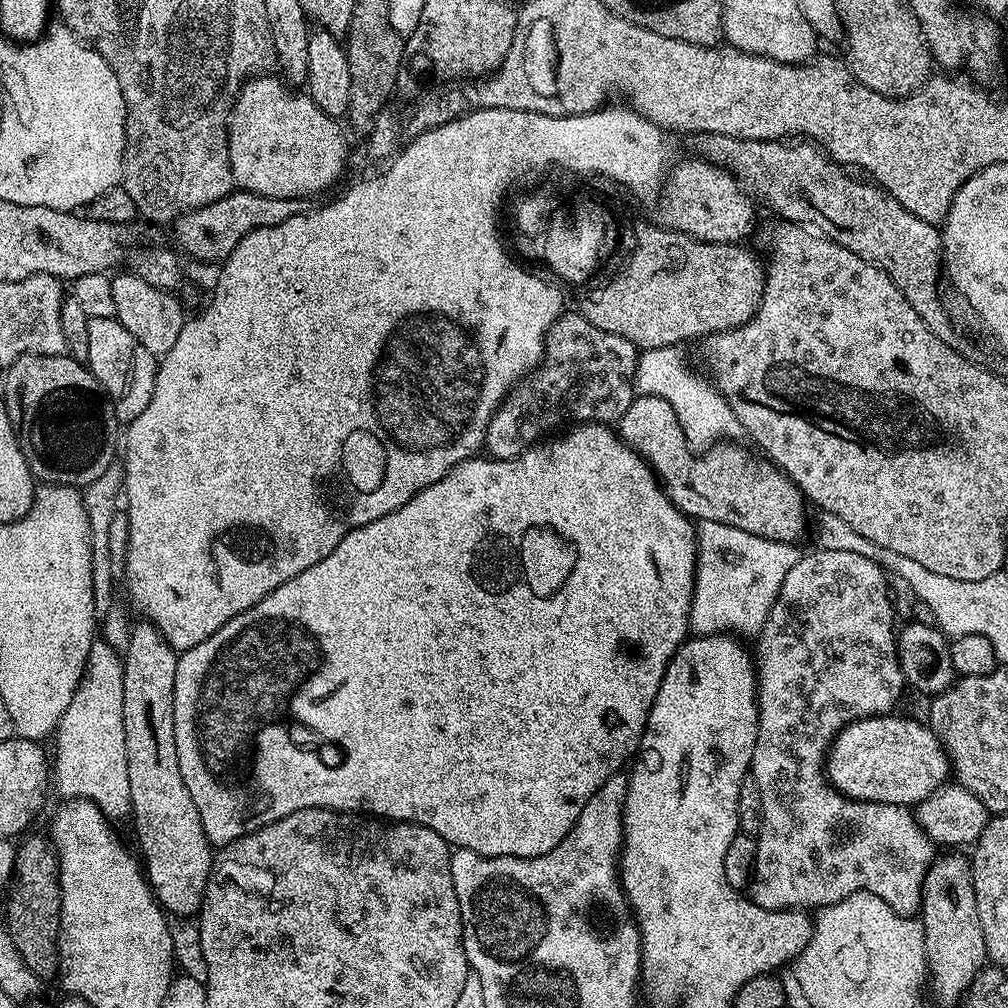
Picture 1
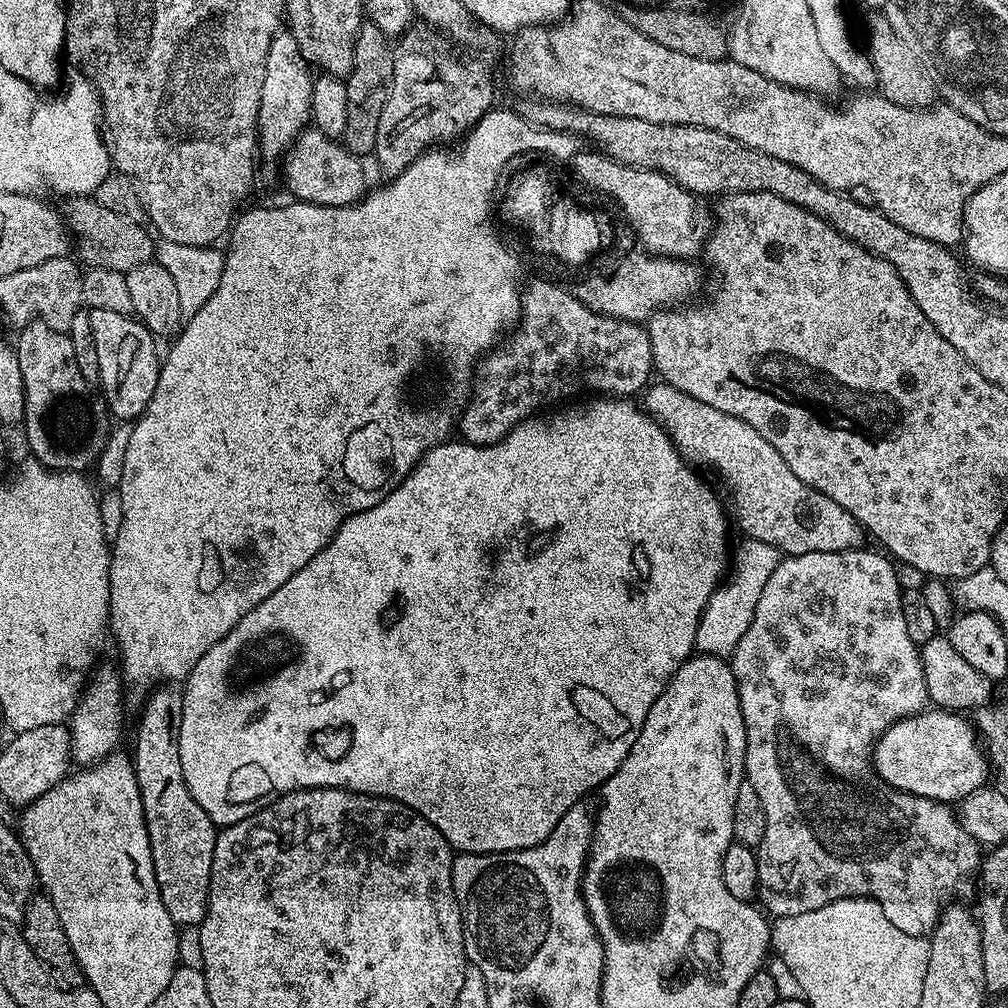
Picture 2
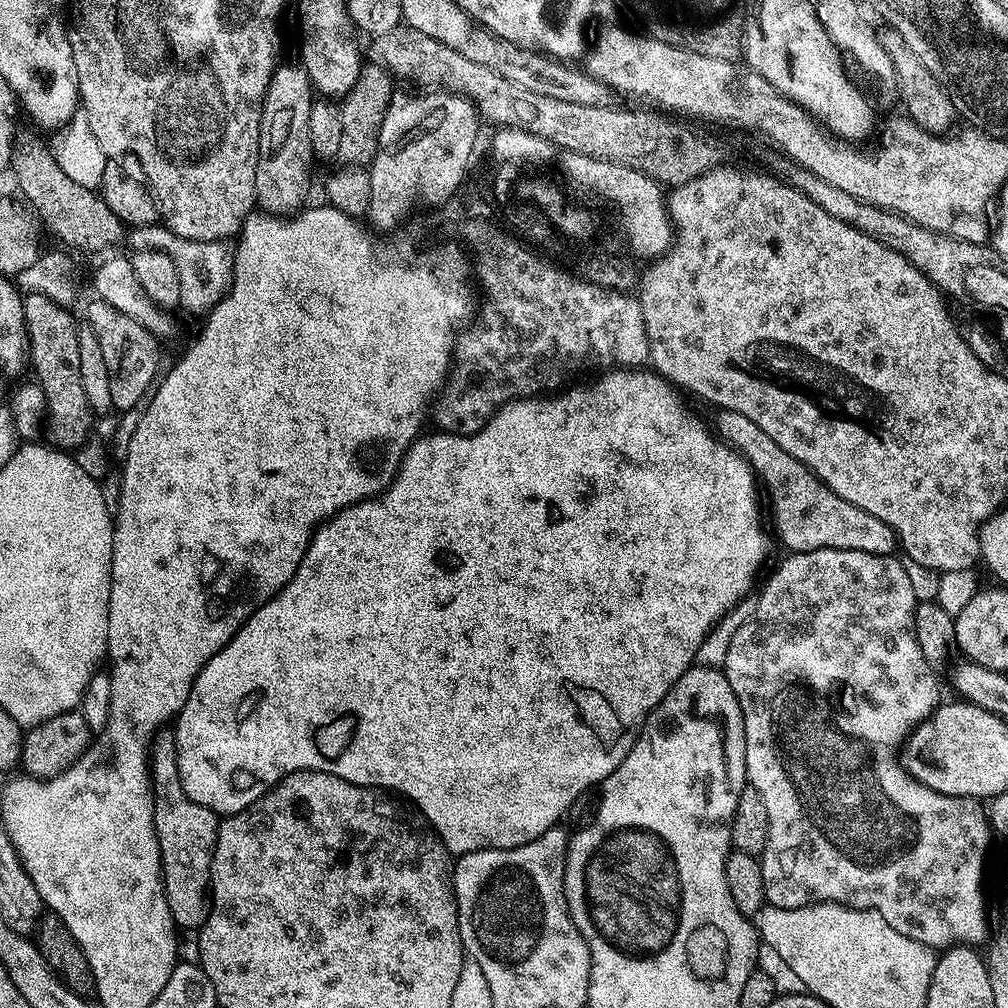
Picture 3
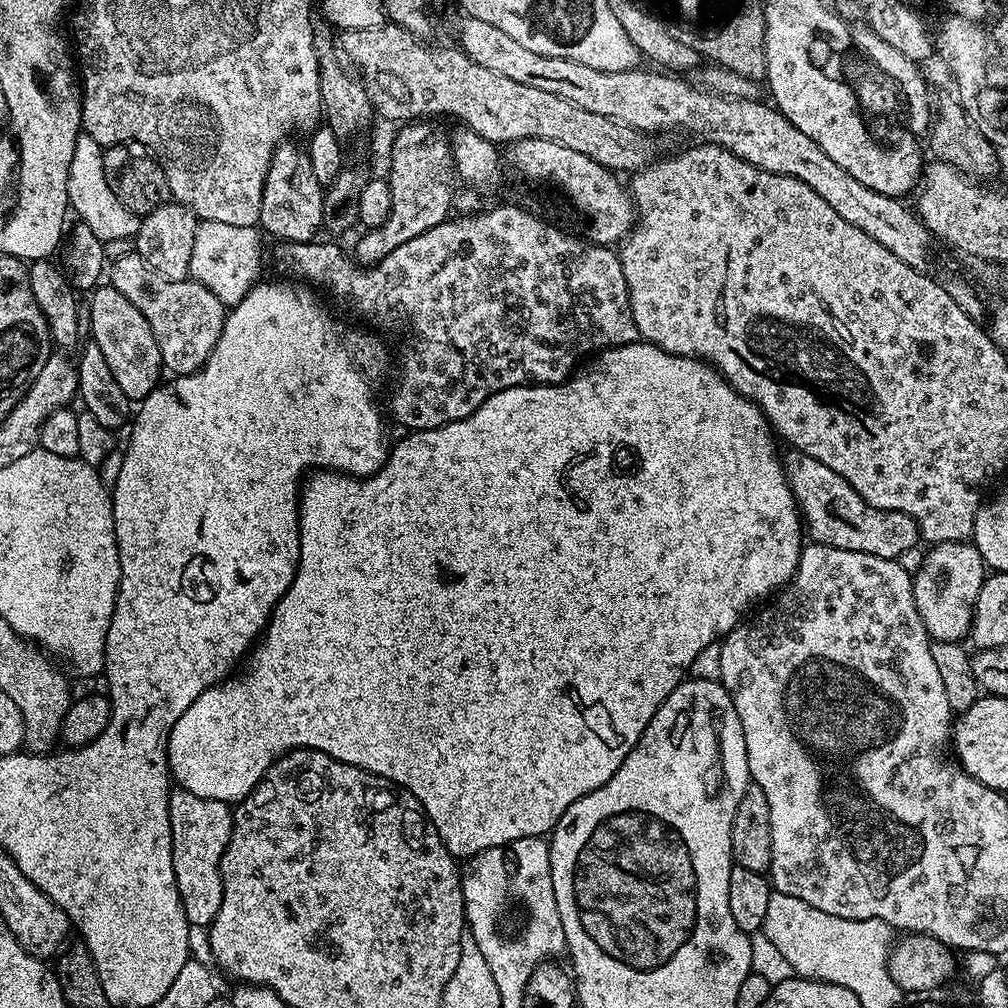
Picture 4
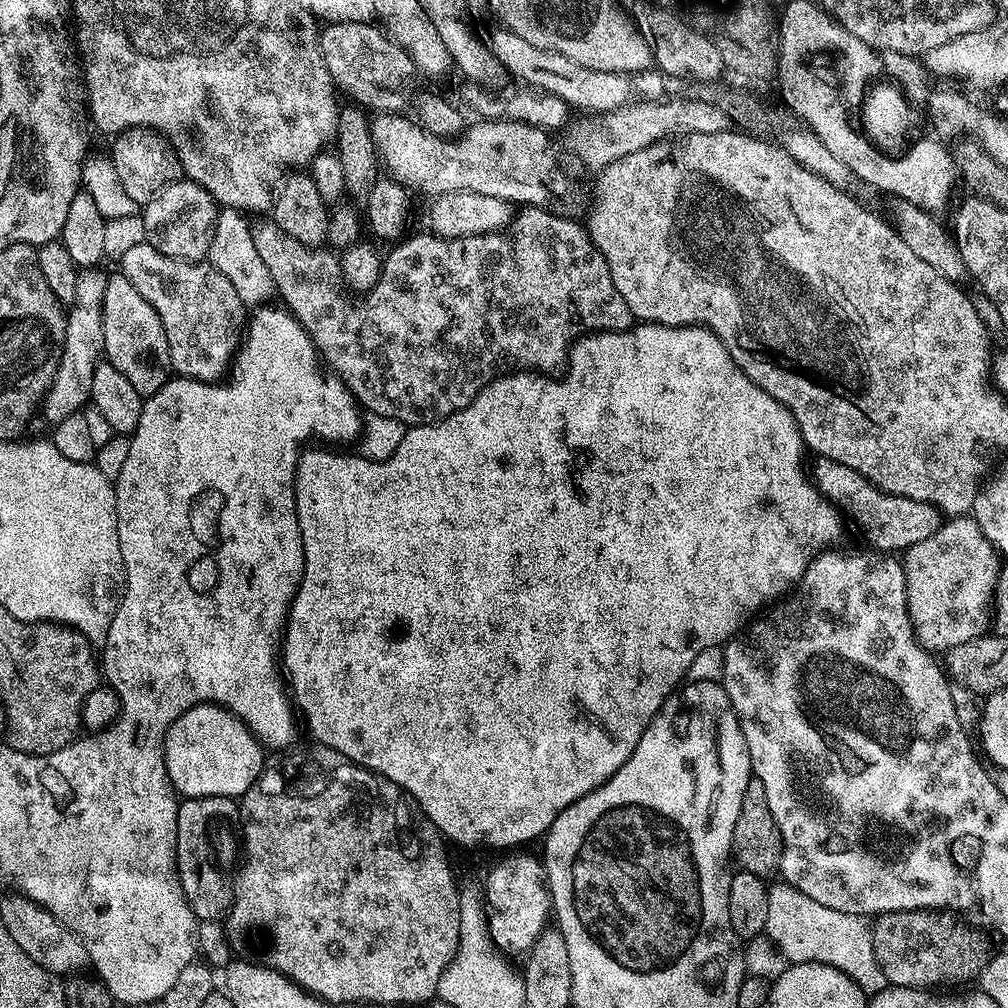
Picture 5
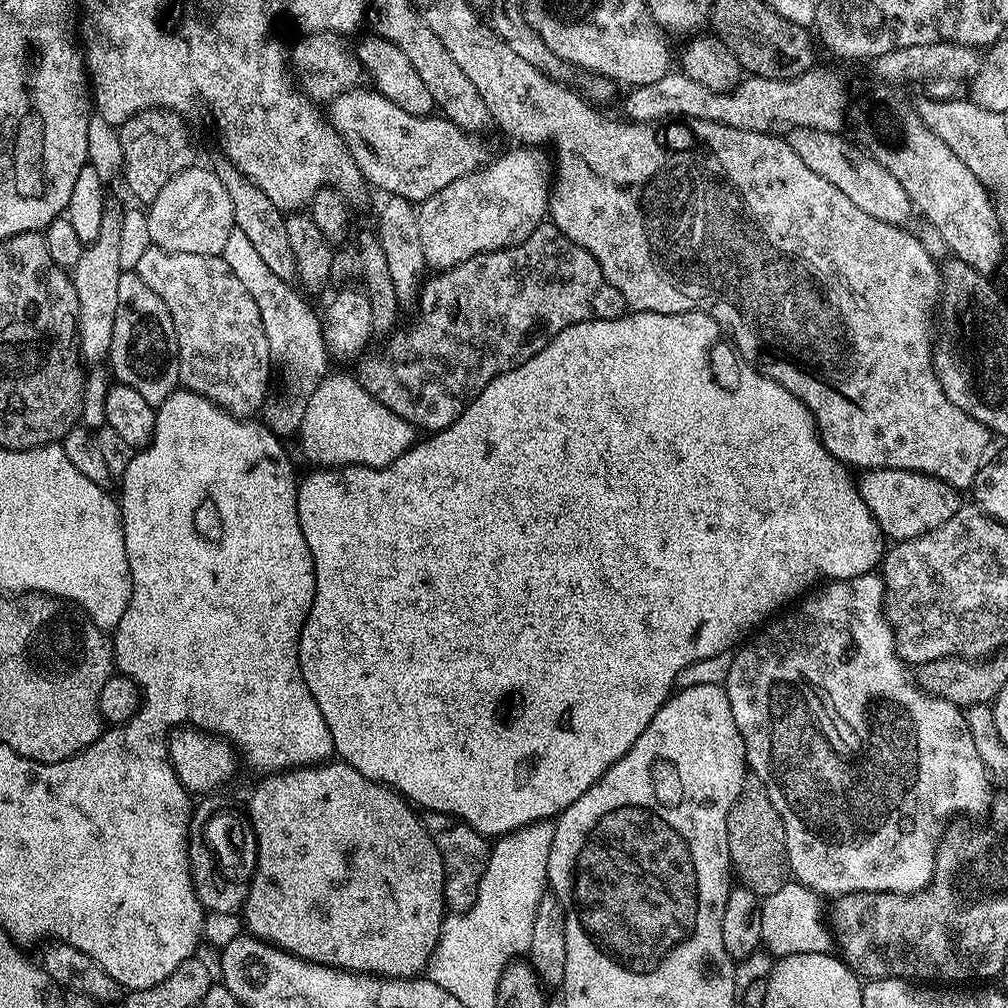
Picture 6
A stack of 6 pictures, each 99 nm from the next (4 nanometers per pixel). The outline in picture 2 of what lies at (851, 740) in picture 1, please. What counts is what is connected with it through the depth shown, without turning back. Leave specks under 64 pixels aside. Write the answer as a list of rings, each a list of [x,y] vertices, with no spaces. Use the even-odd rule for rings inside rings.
[[[925,710],[890,726],[876,742],[876,773],[892,788],[931,800],[959,802],[974,794],[989,779],[990,761],[978,743],[973,721],[964,719],[968,718],[959,712]]]

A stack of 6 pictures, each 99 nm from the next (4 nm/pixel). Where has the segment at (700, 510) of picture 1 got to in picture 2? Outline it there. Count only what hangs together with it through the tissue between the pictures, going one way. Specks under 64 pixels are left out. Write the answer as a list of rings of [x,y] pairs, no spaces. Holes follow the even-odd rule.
[[[663,382],[653,383],[643,396],[643,411],[662,425],[689,465],[705,464],[720,475],[728,491],[726,511],[747,539],[766,542],[784,556],[845,552],[865,543],[864,527],[834,498],[826,498],[826,494],[802,482],[750,422],[742,422],[734,414],[722,414],[722,410],[714,410],[714,406],[706,406],[706,402],[698,402],[698,398],[690,398],[690,394]]]

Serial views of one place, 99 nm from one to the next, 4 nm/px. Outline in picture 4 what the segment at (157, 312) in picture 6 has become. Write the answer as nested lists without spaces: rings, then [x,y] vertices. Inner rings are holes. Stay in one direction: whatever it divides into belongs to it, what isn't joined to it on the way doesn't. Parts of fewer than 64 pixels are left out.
[[[104,282],[93,288],[90,297],[92,302],[86,308],[86,316],[92,322],[91,339],[106,357],[106,363],[114,374],[114,382],[122,386],[122,394],[126,394],[129,401],[146,399],[161,383],[160,372],[164,368],[154,330],[150,330],[150,322],[146,322],[146,318],[142,318],[142,310],[138,310],[138,306],[134,306],[134,302],[113,288],[111,283]]]

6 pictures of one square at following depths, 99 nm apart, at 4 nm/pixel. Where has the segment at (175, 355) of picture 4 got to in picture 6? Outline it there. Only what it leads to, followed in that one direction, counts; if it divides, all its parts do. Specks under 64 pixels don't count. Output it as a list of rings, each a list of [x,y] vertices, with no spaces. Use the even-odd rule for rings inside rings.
[[[151,246],[146,250],[142,258],[139,258],[134,271],[142,278],[142,282],[146,282],[146,286],[150,286],[150,290],[154,290],[154,294],[158,294],[158,298],[162,298],[166,310],[170,310],[170,318],[174,322],[174,334],[176,335],[176,345],[178,346],[180,384],[183,385],[187,391],[196,392],[200,396],[212,400],[218,407],[225,408],[231,416],[239,416],[241,418],[255,417],[266,404],[266,399],[264,400],[264,391],[268,388],[268,363],[273,363],[274,357],[271,350],[268,348],[266,330],[262,326],[262,318],[258,314],[258,302],[254,302],[254,298],[250,298],[246,286],[242,286],[242,282],[238,282],[238,278],[234,278],[230,266],[226,266],[223,255],[207,256],[206,254],[182,254],[181,252],[167,252],[161,248]]]

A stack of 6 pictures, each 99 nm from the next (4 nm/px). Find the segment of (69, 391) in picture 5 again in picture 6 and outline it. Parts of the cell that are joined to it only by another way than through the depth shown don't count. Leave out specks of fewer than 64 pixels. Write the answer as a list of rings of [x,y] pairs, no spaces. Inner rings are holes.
[[[105,207],[97,240],[85,247],[82,258],[78,258],[78,266],[70,269],[72,285],[78,294],[76,315],[78,356],[88,366],[100,366],[108,360],[110,342],[114,338],[114,310],[118,310],[118,278],[121,273],[118,262],[121,213],[120,208]]]

